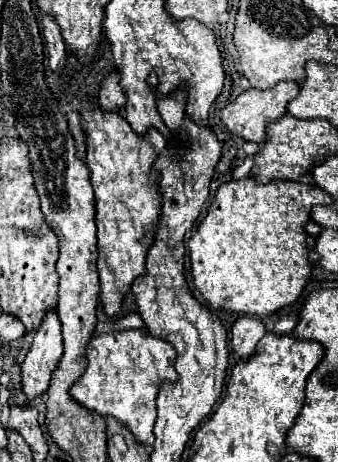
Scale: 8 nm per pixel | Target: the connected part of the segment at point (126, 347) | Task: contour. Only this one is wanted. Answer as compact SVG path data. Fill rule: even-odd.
M141 328L141 330L125 330L125 332L107 332L107 334L101 334L101 336L95 336L95 338L91 338L91 340L89 340L89 344L87 344L87 350L85 350L85 358L87 358L87 368L85 368L83 376L81 376L81 378L79 378L79 380L77 380L77 382L75 382L73 386L71 386L71 396L73 396L73 398L75 398L75 400L77 400L79 404L81 404L81 406L85 406L85 408L87 408L89 412L95 412L95 414L99 414L99 416L103 416L103 418L107 418L107 416L113 416L113 418L117 418L117 420L119 420L119 422L121 422L121 424L123 424L123 426L125 426L125 428L127 428L127 430L129 430L129 432L131 432L131 434L135 436L135 440L137 440L139 444L145 444L145 446L153 446L153 440L155 440L155 436L153 436L153 424L155 424L155 414L157 414L157 412L155 412L155 410L157 410L157 406L155 406L155 400L157 400L159 388L161 388L161 384L163 384L163 382L171 382L171 384L175 384L175 382L179 380L179 374L177 374L177 372L175 372L175 368L173 368L173 362L175 362L175 348L171 348L171 344L167 344L167 342L161 342L161 338L151 338L151 336L149 336L149 334L145 332L145 328ZM89 344L91 344L91 346L99 346L99 348L101 348L101 350L99 350L99 354L89 354ZM101 358L103 358L105 362L109 362L111 358L117 358L117 378L115 378L115 380L101 380Z

